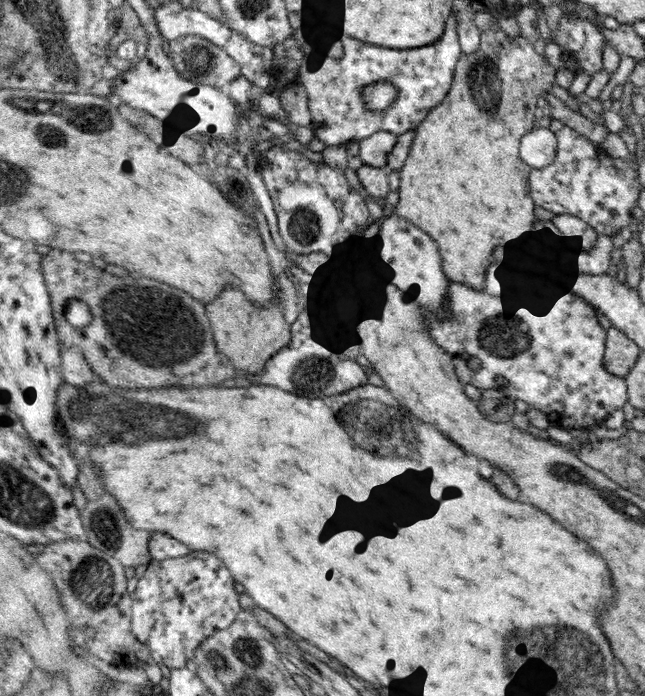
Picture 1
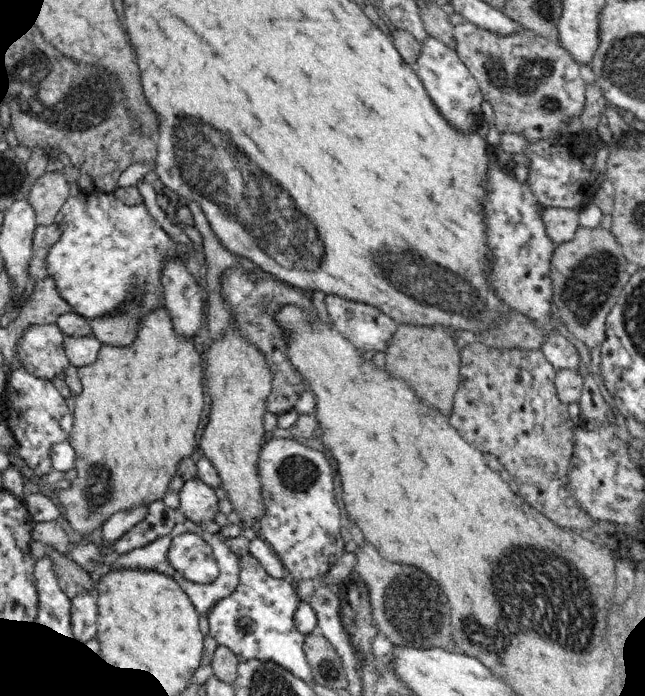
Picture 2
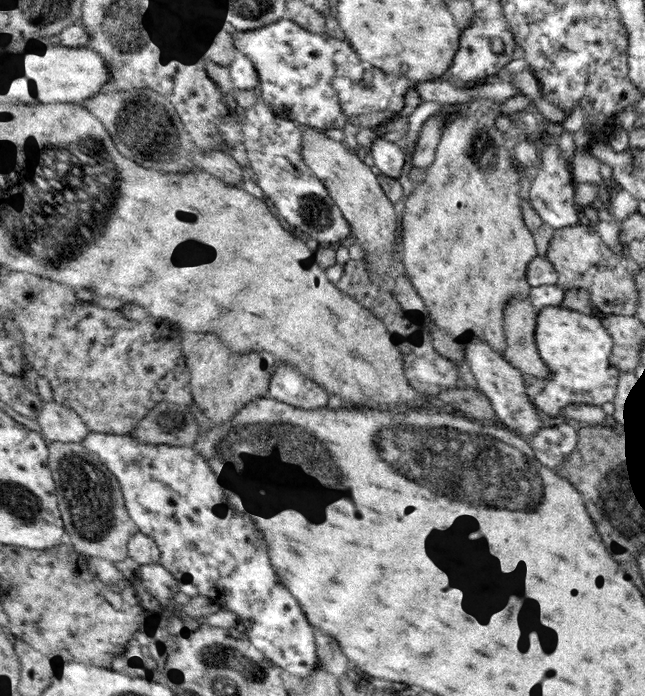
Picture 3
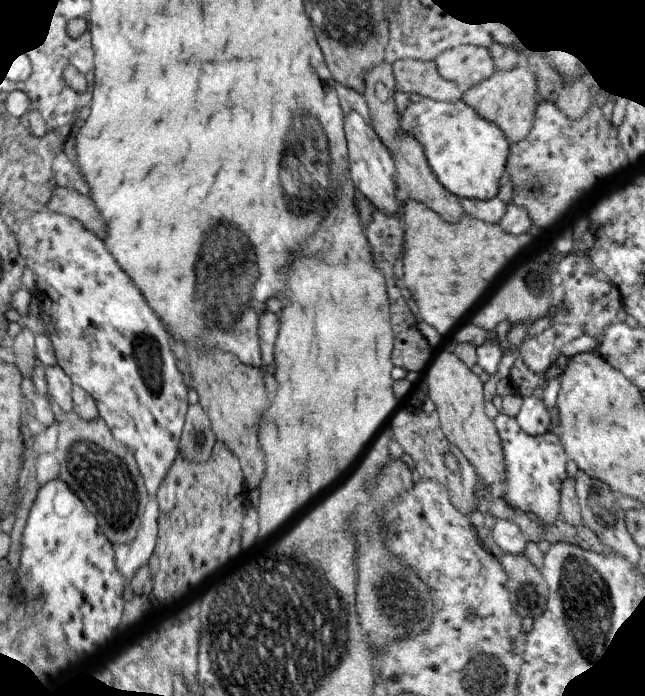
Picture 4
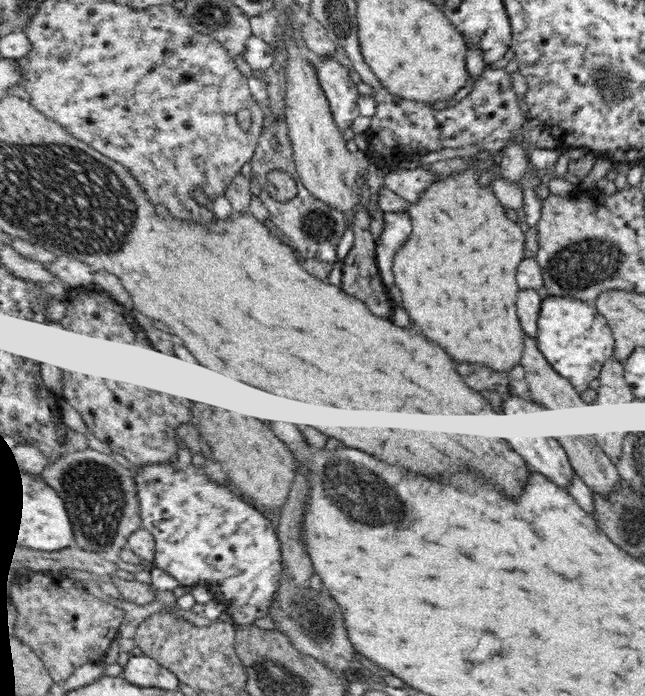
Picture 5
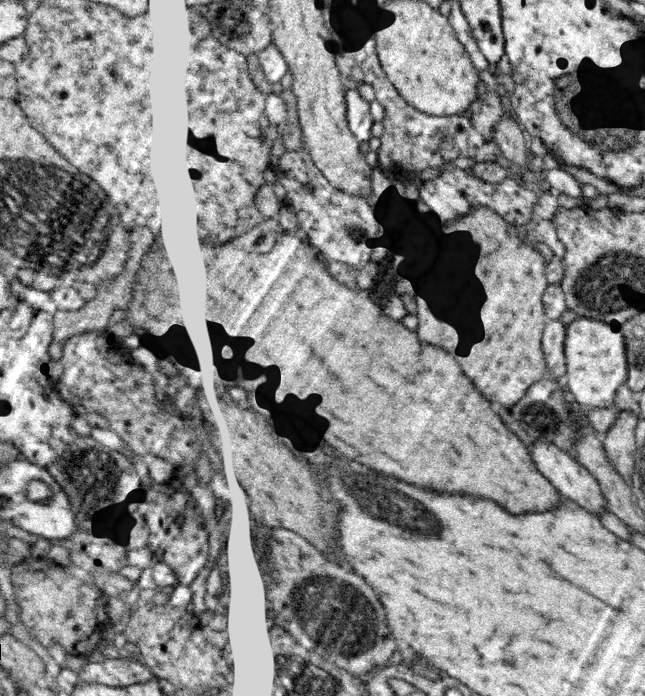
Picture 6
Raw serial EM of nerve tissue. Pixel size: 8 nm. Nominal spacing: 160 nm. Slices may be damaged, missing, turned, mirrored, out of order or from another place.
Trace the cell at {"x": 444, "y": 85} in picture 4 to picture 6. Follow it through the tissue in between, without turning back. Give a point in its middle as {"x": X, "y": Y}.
{"x": 621, "y": 442}

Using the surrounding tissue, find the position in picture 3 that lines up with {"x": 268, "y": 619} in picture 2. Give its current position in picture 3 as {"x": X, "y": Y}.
{"x": 278, "y": 64}

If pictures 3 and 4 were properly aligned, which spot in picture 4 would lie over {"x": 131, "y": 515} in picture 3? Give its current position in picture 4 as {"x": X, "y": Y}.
{"x": 105, "y": 428}

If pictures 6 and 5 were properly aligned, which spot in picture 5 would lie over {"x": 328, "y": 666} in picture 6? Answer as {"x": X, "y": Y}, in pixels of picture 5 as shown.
{"x": 294, "y": 663}

